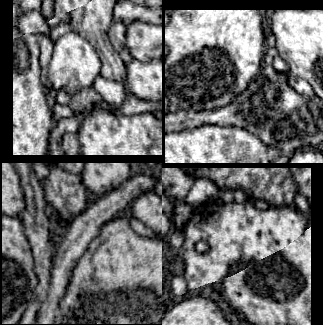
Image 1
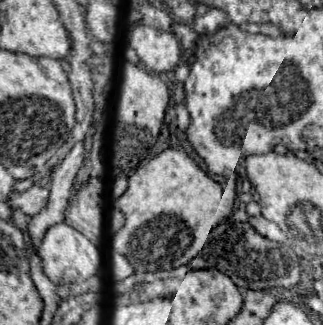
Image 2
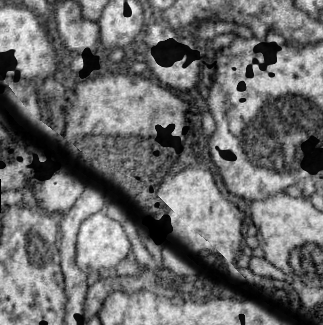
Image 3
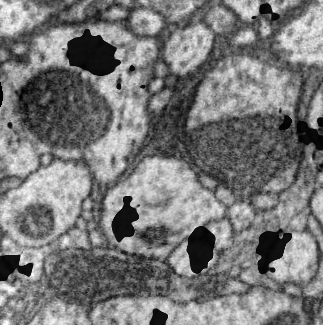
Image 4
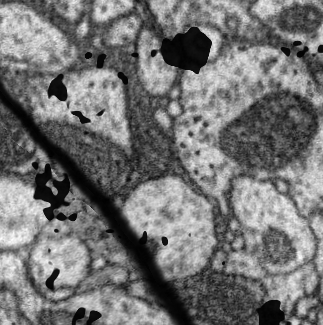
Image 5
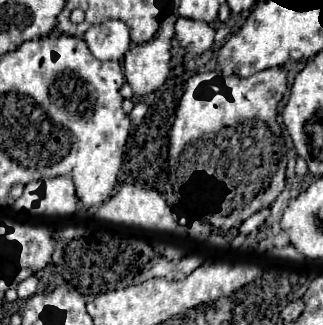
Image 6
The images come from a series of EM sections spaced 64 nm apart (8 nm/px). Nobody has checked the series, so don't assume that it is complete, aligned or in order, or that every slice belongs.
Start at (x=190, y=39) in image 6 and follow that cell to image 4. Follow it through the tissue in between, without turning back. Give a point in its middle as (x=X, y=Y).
(x=221, y=20)

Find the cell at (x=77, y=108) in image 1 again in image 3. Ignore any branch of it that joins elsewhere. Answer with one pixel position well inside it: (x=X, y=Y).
(x=126, y=268)

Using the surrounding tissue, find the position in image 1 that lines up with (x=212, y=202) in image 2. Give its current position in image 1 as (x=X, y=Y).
(x=250, y=34)

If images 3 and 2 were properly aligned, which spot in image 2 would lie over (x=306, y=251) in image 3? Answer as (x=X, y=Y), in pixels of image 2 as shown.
(x=300, y=210)

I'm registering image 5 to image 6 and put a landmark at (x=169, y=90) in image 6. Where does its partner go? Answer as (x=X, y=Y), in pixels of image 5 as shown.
(x=134, y=91)

